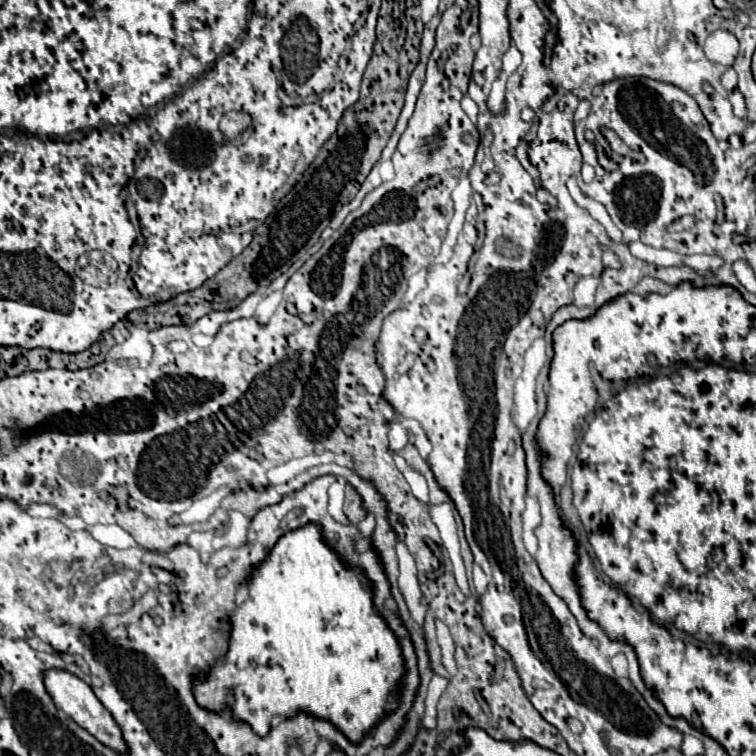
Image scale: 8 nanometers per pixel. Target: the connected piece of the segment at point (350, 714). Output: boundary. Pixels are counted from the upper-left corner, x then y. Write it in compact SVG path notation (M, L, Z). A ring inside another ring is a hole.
M317 524L281 536L269 558L251 574L249 590L249 598L231 616L233 634L223 664L217 662L207 678L193 684L199 706L213 712L231 710L237 720L249 722L259 736L269 732L275 716L289 718L305 710L331 720L353 742L359 742L379 718L397 708L393 696L397 696L397 680L405 672L399 642L375 612L363 574L349 568L331 548L321 550L321 528Z

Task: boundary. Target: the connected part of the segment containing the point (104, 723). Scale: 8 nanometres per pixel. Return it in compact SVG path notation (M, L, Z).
M45 670L45 690L49 692L49 696L53 698L55 706L61 708L67 716L71 716L81 728L85 728L89 734L93 734L99 742L103 742L105 746L117 750L117 752L123 752L127 750L125 748L125 742L121 738L121 730L119 726L115 724L113 716L109 714L109 710L105 710L105 706L97 700L97 696L93 694L91 686L87 686L81 678L77 678L75 674L69 674L67 670Z

